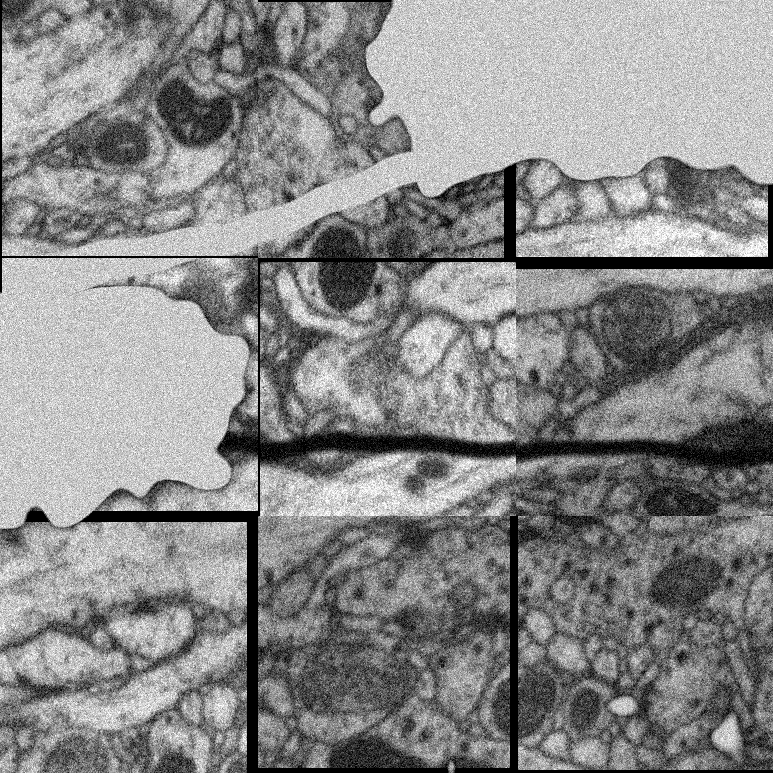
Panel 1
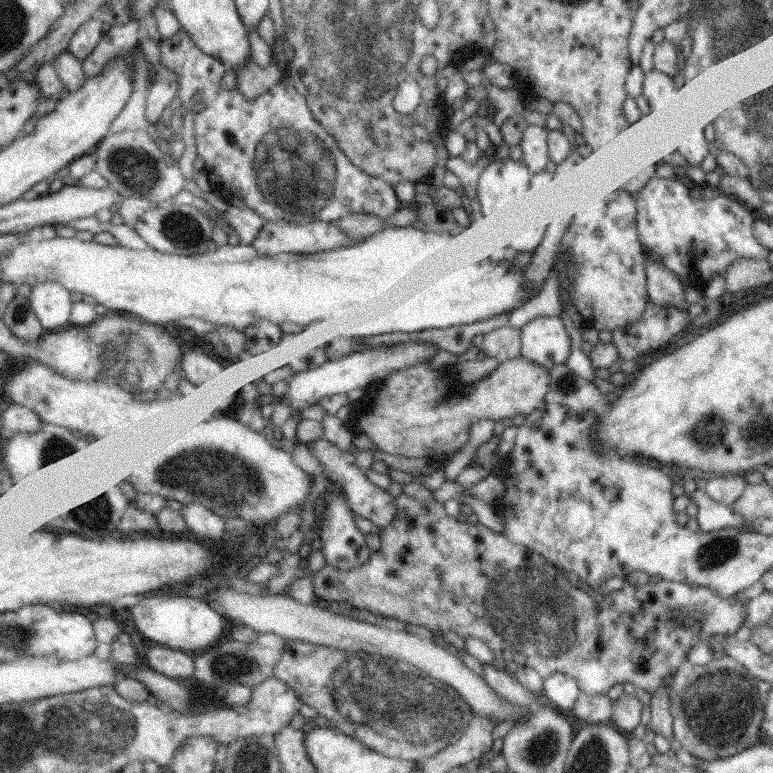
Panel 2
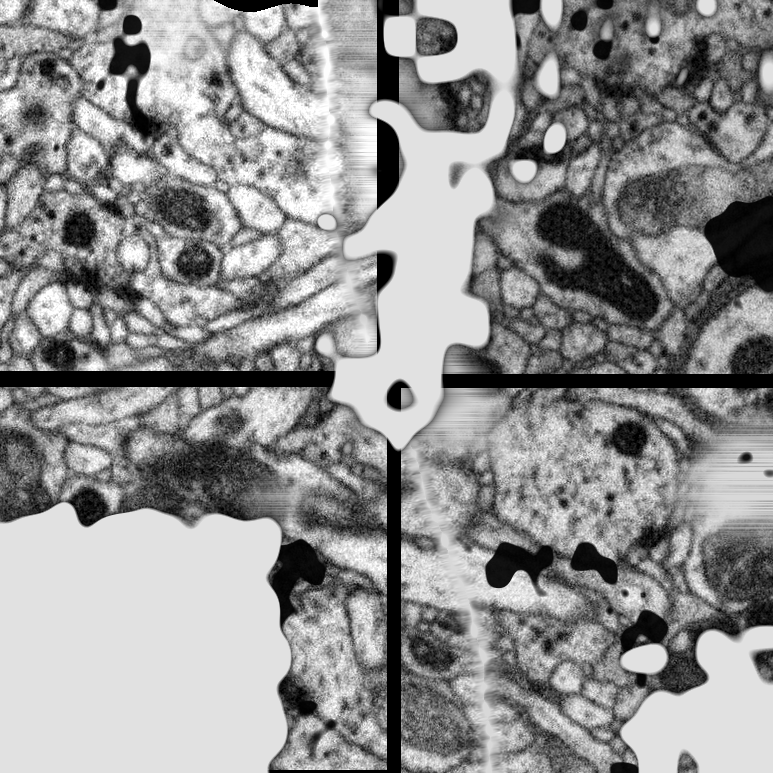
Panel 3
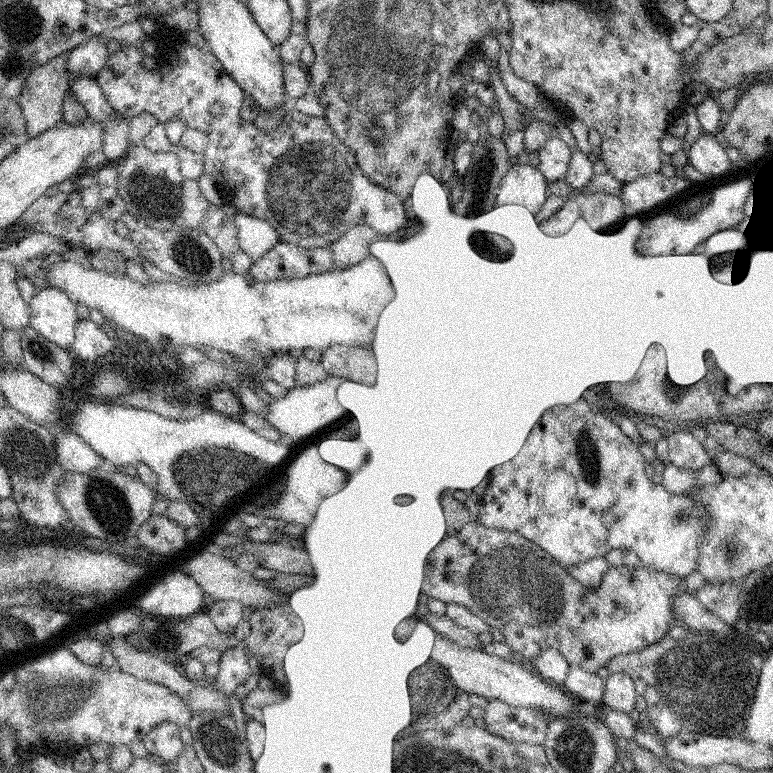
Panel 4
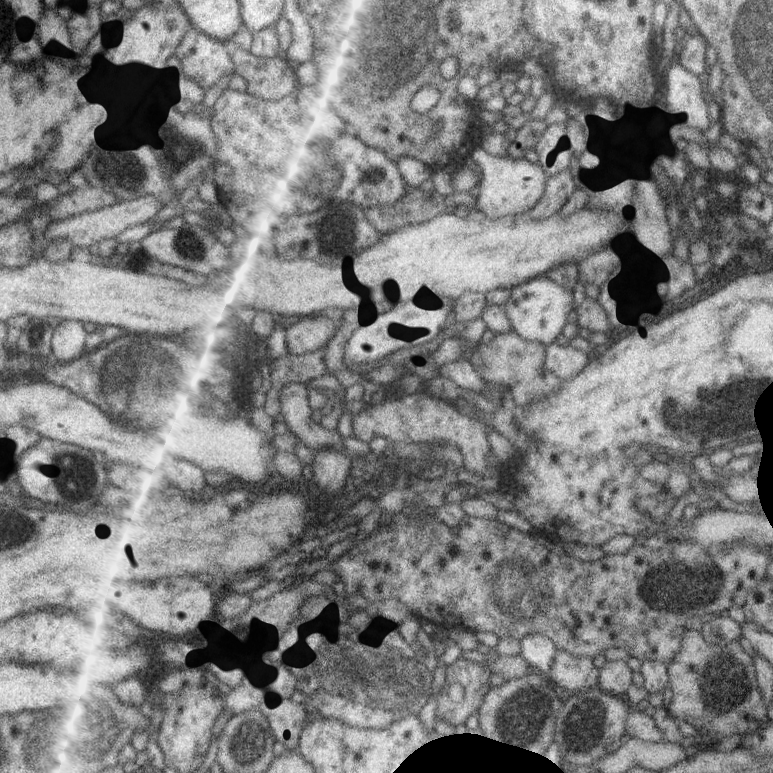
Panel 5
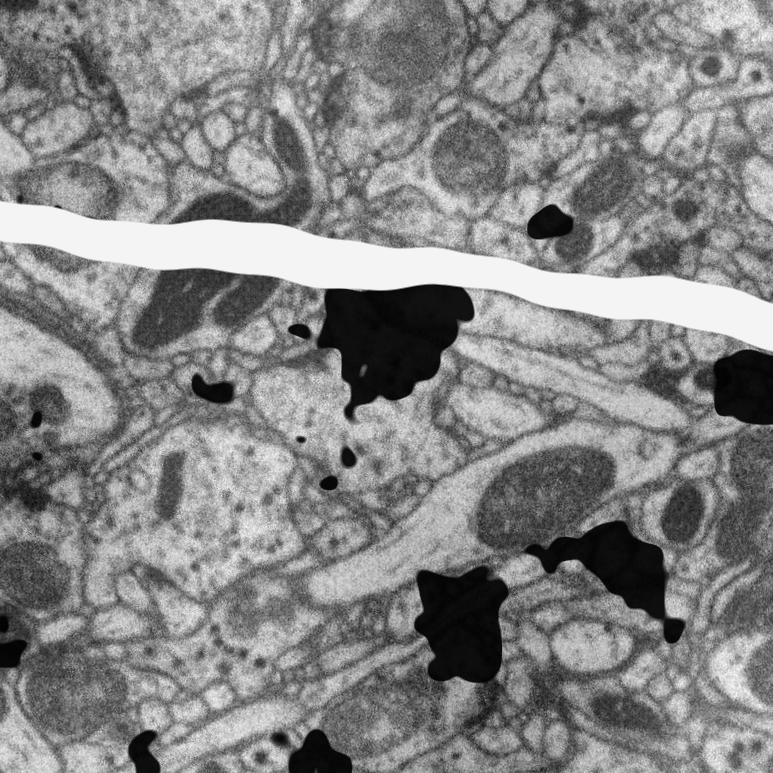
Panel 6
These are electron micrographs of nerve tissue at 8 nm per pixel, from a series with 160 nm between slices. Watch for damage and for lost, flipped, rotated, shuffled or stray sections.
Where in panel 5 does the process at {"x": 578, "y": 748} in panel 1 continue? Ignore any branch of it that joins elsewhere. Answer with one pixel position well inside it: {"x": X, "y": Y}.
{"x": 654, "y": 756}

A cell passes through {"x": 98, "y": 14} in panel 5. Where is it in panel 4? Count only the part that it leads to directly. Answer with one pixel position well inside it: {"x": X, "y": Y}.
{"x": 89, "y": 59}

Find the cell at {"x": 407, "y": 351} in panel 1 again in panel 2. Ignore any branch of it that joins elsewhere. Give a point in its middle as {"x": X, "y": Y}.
{"x": 340, "y": 377}

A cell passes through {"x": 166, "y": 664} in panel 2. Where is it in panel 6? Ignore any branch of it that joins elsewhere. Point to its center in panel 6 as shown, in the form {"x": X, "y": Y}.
{"x": 634, "y": 674}

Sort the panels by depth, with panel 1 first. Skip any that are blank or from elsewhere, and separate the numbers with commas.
1, 5, 2, 4, 6, 3

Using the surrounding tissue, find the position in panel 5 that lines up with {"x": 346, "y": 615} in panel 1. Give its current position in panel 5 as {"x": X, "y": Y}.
{"x": 358, "y": 607}

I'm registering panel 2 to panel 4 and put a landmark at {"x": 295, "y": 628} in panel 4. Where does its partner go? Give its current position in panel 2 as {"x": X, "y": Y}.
{"x": 323, "y": 657}

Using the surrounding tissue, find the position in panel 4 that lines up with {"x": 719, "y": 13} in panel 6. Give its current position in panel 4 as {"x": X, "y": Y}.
{"x": 71, "y": 20}

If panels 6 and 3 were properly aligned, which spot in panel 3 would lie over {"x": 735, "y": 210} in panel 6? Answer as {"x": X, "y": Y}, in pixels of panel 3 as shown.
{"x": 31, "y": 218}

